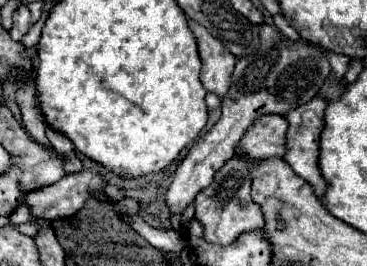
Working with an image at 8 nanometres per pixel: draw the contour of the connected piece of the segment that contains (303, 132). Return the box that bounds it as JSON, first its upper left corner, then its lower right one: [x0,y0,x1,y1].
[285,98,325,200]

